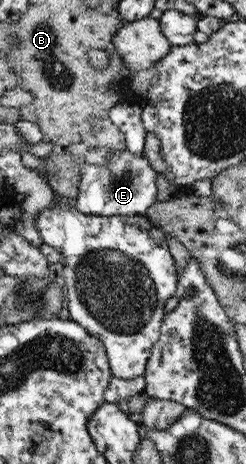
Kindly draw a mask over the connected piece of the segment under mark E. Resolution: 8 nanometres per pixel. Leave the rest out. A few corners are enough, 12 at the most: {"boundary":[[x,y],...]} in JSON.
{"boundary":[[117,151],[109,166],[80,165],[75,208],[145,215],[157,202],[157,171]]}

